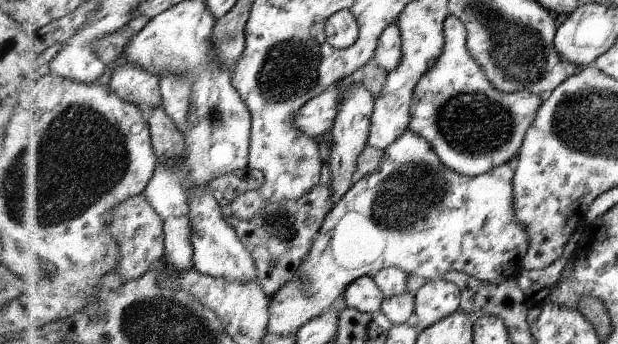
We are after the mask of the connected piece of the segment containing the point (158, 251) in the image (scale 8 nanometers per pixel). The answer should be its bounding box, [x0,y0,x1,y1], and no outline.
[112,194,167,282]

